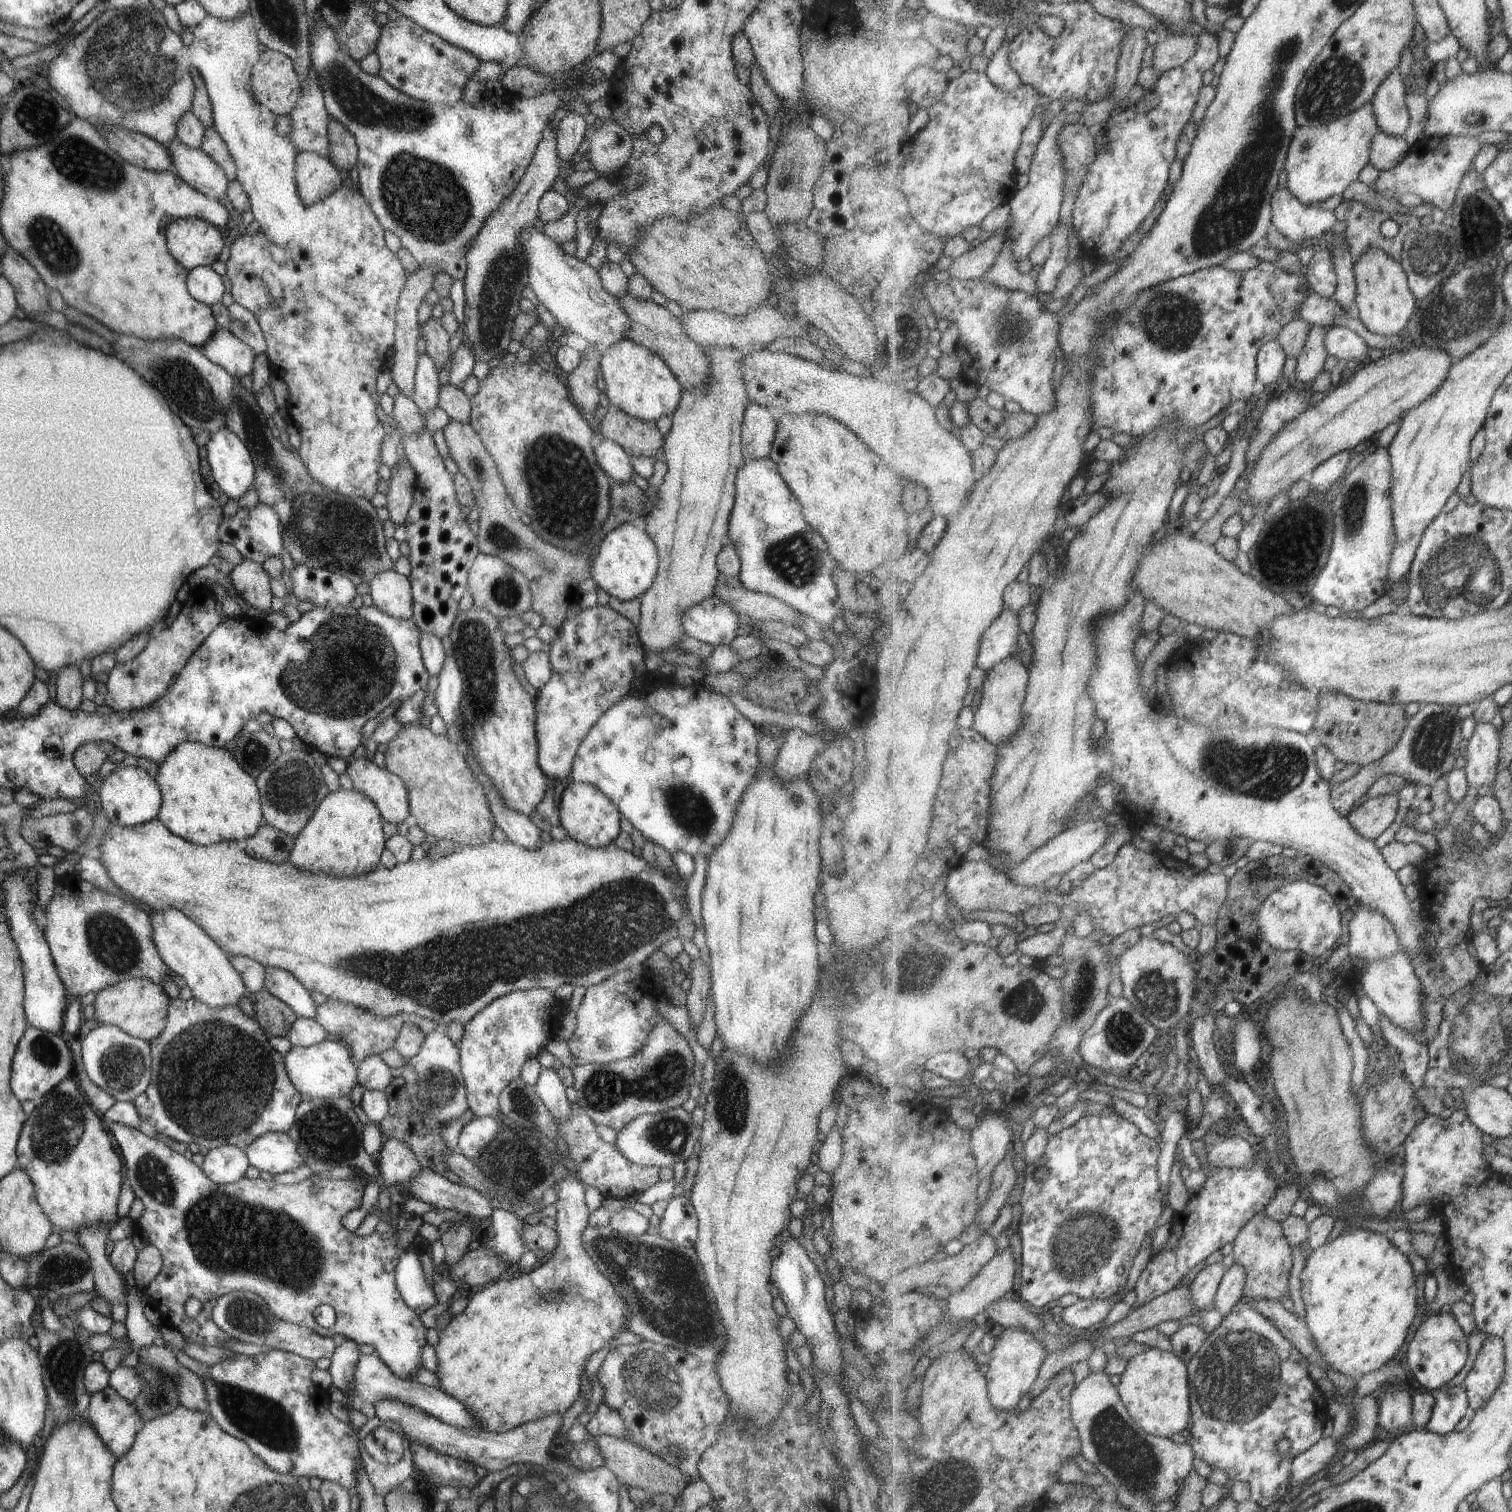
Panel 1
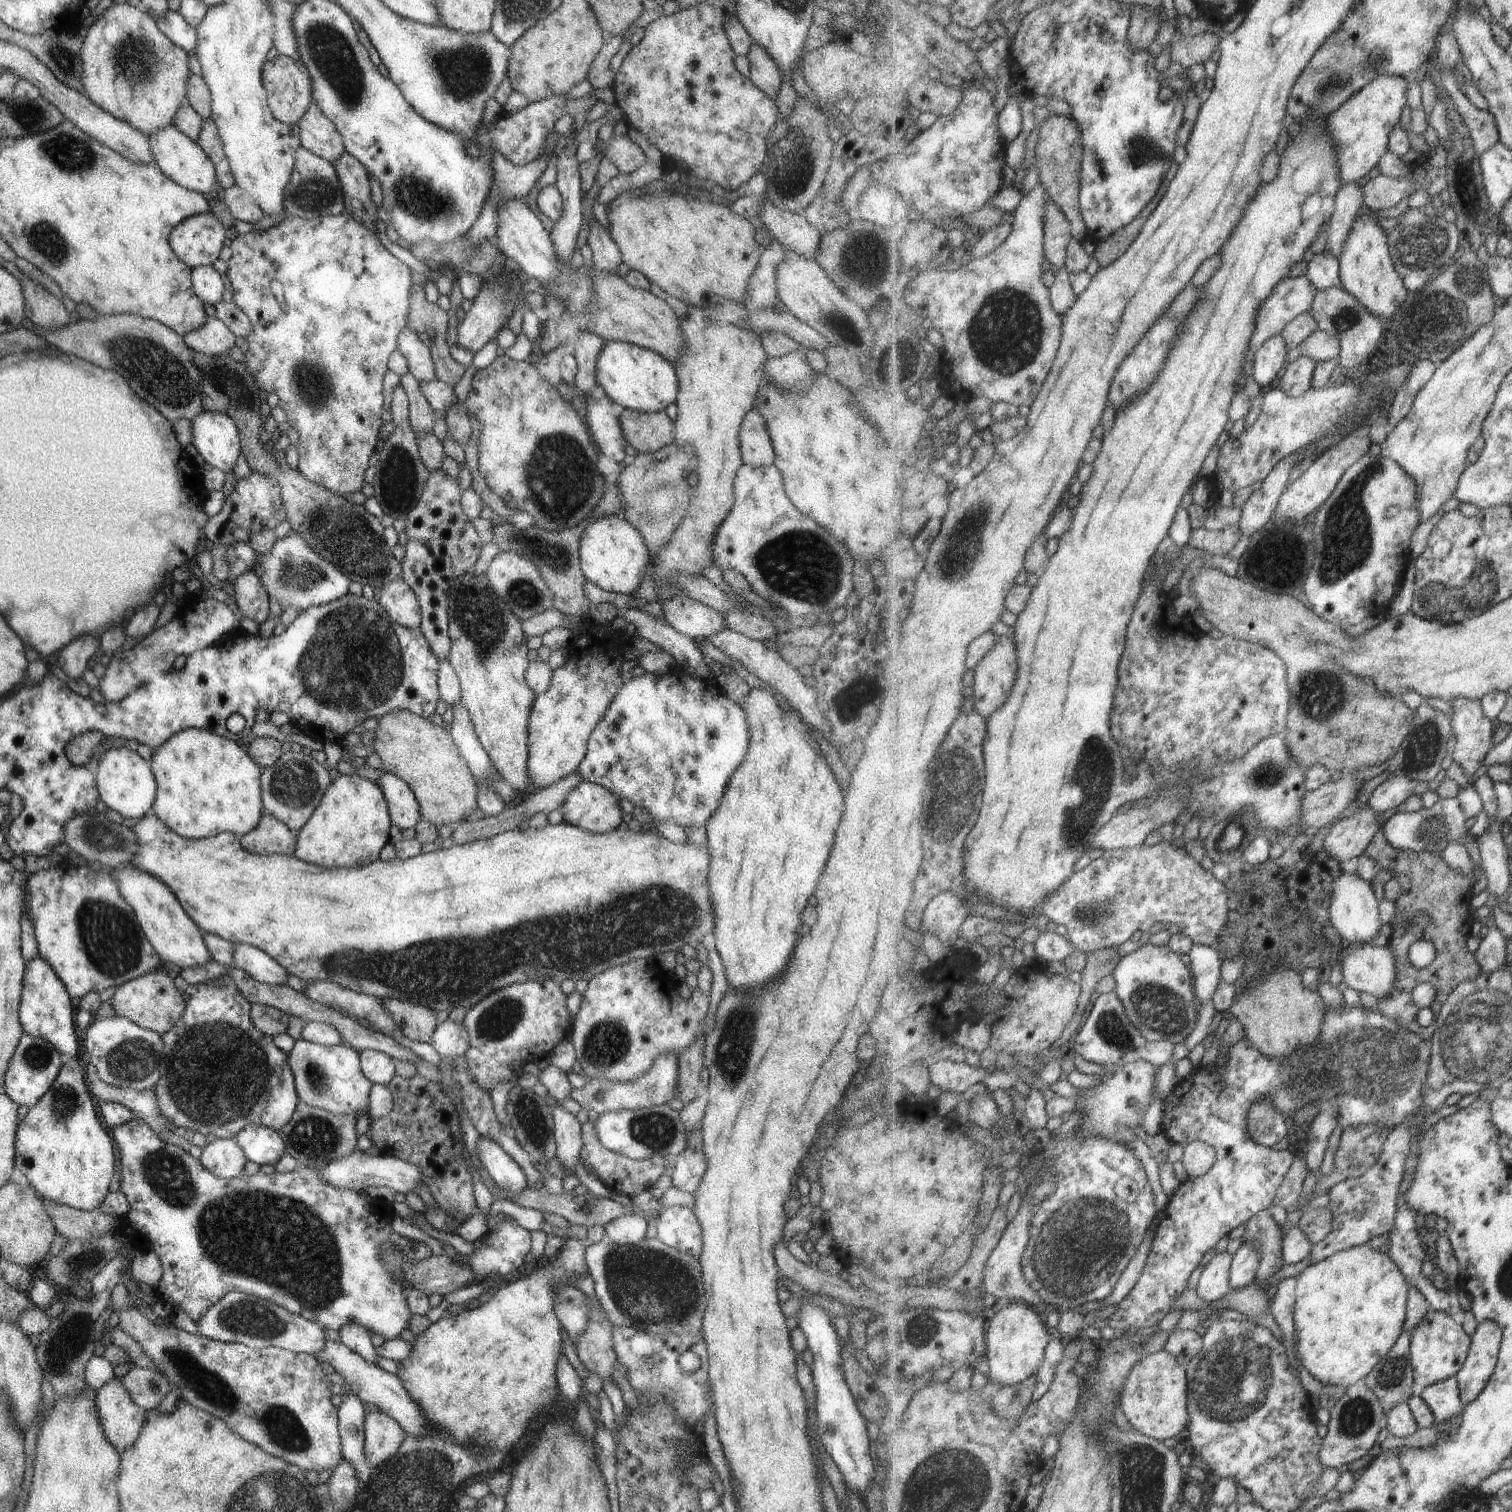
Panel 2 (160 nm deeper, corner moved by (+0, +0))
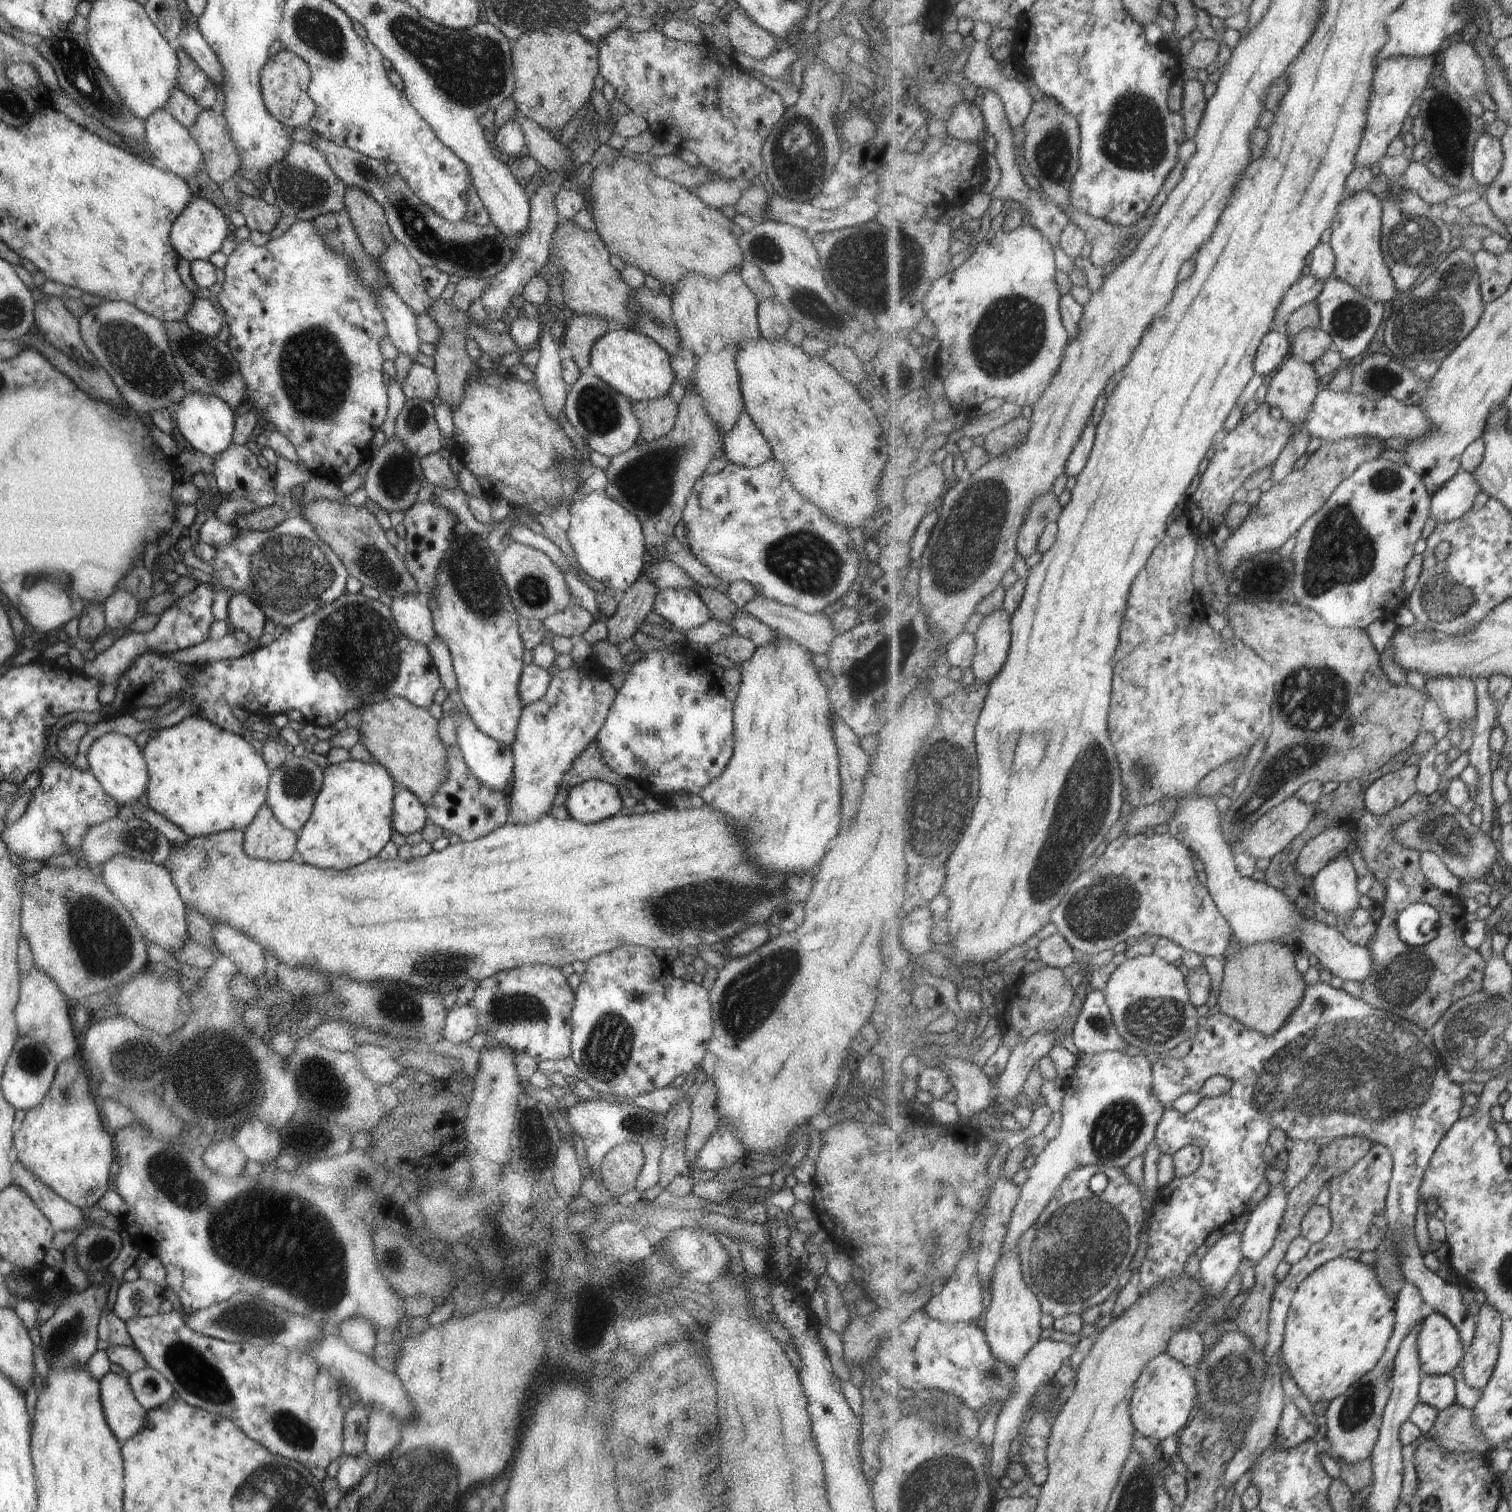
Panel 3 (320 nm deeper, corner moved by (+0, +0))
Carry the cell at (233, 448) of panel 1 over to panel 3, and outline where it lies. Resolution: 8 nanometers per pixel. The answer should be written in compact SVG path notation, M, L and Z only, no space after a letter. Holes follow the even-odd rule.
M199 392L187 393L187 396L178 404L177 416L175 416L176 433L178 437L198 452L207 456L221 456L223 450L232 442L234 427L234 414L231 408L215 396L199 394Z

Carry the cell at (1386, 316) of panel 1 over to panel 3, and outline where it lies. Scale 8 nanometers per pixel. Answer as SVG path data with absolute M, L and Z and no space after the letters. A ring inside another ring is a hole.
M1369 189L1346 196L1330 228L1332 237L1329 244L1337 260L1336 277L1379 304L1387 304L1396 298L1398 285L1395 284L1390 266L1382 254L1383 204L1379 198Z

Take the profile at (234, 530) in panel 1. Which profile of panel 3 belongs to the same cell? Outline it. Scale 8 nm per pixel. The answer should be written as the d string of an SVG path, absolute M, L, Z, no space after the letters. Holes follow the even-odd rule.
M231 442L221 456L213 456L211 473L217 485L217 494L221 498L212 516L223 525L234 526L239 516L245 516L271 504L279 504L274 492L274 474L259 466L255 454L249 451L246 444L237 445Z

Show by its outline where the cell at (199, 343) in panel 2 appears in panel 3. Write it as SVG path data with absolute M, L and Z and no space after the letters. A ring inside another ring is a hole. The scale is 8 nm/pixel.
M194 299L191 308L185 312L186 326L195 334L205 338L216 338L221 326L221 314L215 312L207 299Z

